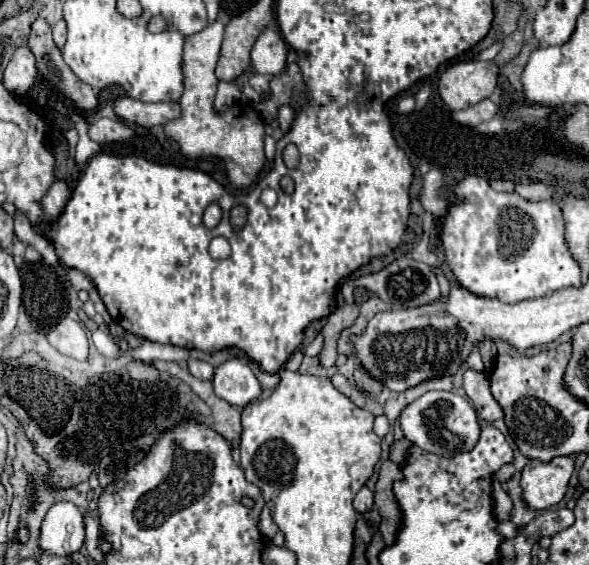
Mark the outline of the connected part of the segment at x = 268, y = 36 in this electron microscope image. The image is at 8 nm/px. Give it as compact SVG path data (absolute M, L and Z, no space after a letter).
M268 27L252 47L252 73L278 75L286 69L286 57L288 57L286 41L278 31Z

